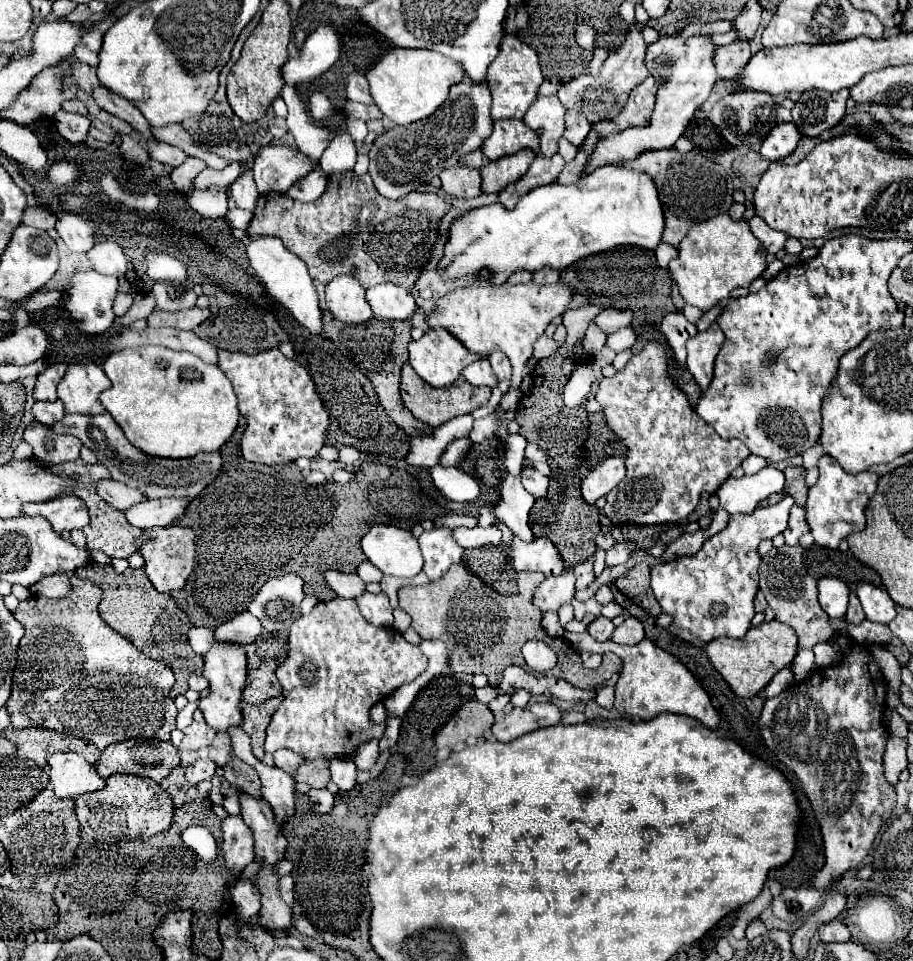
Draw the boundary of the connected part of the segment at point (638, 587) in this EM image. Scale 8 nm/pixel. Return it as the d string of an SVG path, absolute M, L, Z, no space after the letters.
M645 565L643 567L643 573L637 573L637 577L631 577L631 579L617 579L617 587L623 595L627 595L631 601L635 601L637 605L641 605L645 611L649 611L651 615L661 615L661 607L657 605L655 597L653 597L653 591L649 587L649 571L651 567Z

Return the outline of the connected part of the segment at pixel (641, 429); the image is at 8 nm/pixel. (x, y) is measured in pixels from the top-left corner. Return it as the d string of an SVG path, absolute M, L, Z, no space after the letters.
M657 341L647 343L615 377L601 379L595 397L605 407L609 427L627 445L627 477L615 493L615 505L603 509L613 525L659 525L687 519L701 493L715 493L729 473L751 455L745 443L721 439L711 425L697 417L685 393L669 377L665 349Z

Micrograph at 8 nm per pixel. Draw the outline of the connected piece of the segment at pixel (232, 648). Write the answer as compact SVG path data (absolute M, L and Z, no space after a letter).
M215 641L209 647L209 651L205 653L203 677L207 677L211 681L211 685L209 685L211 693L207 697L199 699L199 709L203 711L207 725L213 727L215 731L227 731L227 727L239 725L241 723L241 709L239 709L241 689L245 687L245 677L247 677L245 649L237 643Z

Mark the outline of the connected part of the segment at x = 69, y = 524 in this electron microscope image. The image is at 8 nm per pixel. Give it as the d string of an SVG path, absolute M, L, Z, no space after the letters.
M55 497L45 503L25 503L21 507L25 515L41 515L45 517L55 533L83 529L89 523L89 513L85 503L77 497Z

